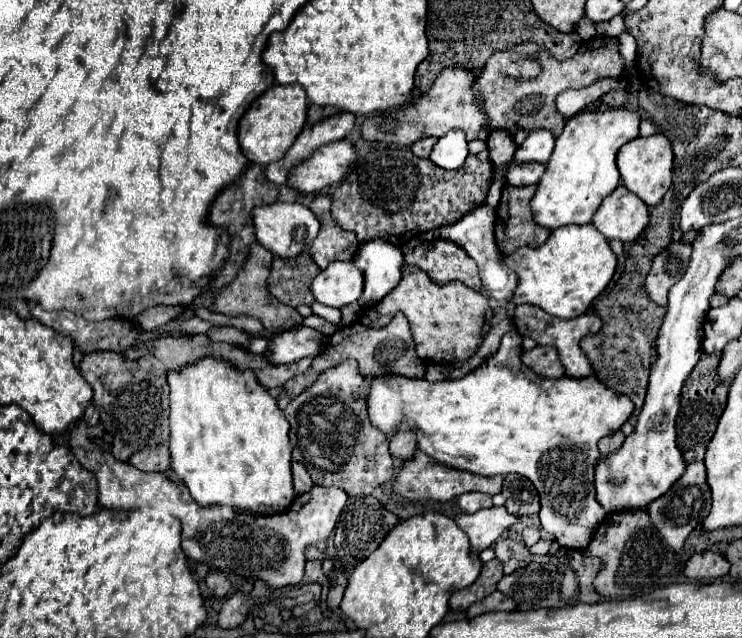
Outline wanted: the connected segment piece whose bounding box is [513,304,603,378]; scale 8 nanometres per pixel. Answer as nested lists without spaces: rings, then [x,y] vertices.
[[[521,304],[521,306],[515,308],[513,324],[515,324],[515,328],[517,328],[517,332],[519,332],[521,336],[531,336],[537,344],[555,346],[557,352],[559,352],[559,360],[561,360],[563,366],[565,366],[565,374],[567,374],[567,376],[585,378],[585,376],[591,376],[591,374],[593,374],[593,368],[591,368],[585,352],[579,348],[579,340],[581,340],[583,336],[587,336],[587,334],[599,332],[599,328],[603,326],[603,322],[599,320],[599,316],[587,312],[587,314],[581,314],[579,318],[563,320],[563,318],[553,318],[551,314],[543,312],[541,308],[535,308],[535,306],[529,306],[529,304]]]

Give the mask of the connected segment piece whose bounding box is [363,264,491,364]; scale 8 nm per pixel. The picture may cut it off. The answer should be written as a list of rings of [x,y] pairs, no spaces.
[[[403,264],[401,282],[385,298],[367,308],[363,318],[367,326],[383,328],[391,322],[397,310],[409,320],[417,356],[425,362],[433,360],[439,364],[453,364],[455,360],[471,358],[483,338],[485,324],[491,320],[491,308],[485,294],[471,290],[461,282],[435,284],[421,268],[409,264]]]

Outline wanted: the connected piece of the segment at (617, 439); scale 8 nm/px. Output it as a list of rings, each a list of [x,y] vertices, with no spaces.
[[[615,432],[615,434],[607,436],[607,438],[603,438],[603,440],[599,442],[599,450],[601,450],[601,456],[607,456],[607,454],[611,454],[611,452],[617,452],[617,450],[621,448],[623,440],[625,440],[623,432]]]

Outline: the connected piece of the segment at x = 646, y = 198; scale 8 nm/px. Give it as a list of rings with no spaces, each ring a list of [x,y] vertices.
[[[655,134],[649,138],[635,138],[627,144],[623,144],[617,152],[617,168],[621,174],[621,182],[629,192],[639,196],[647,206],[659,204],[659,200],[665,196],[665,192],[671,186],[673,176],[673,150],[669,140],[663,134]]]

